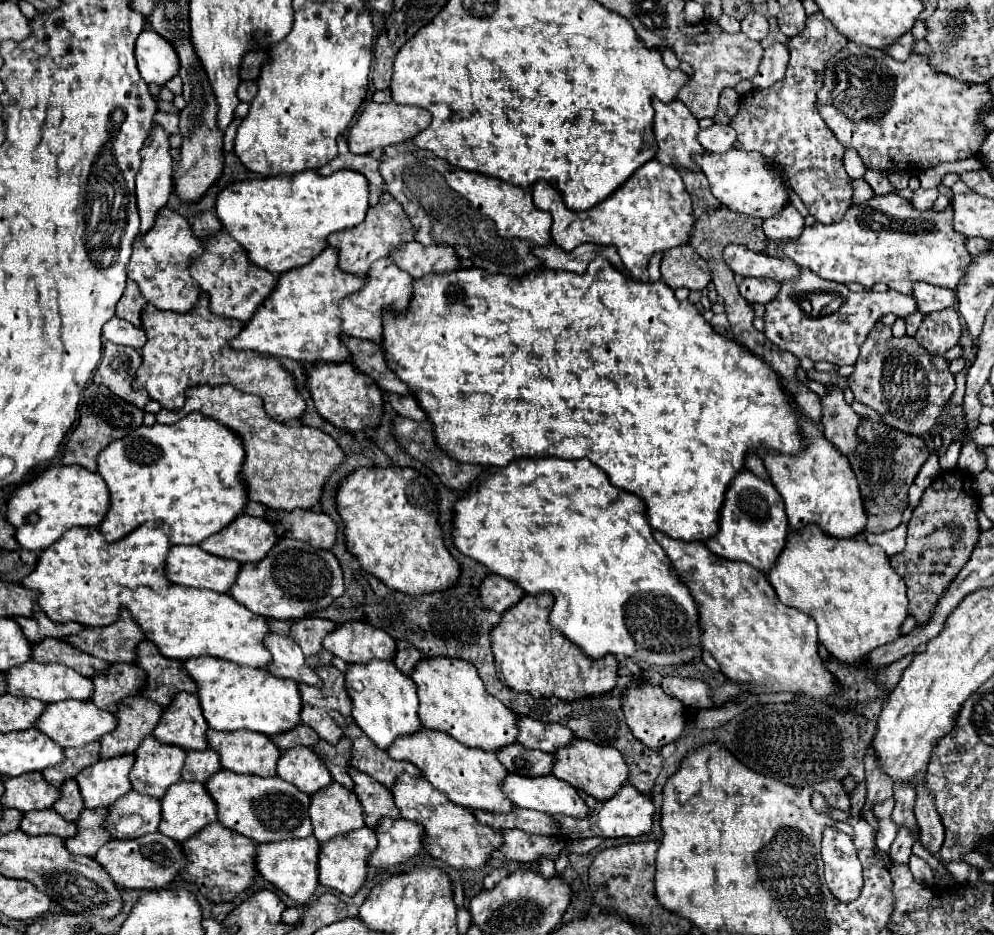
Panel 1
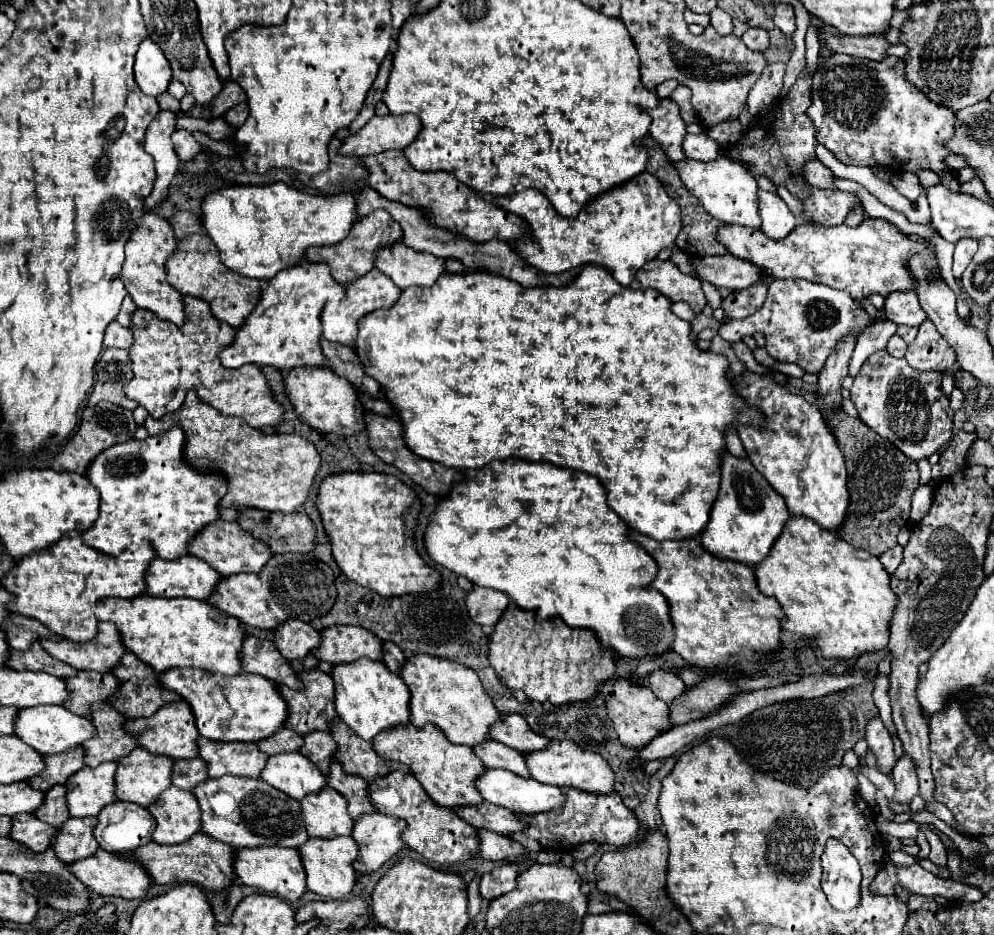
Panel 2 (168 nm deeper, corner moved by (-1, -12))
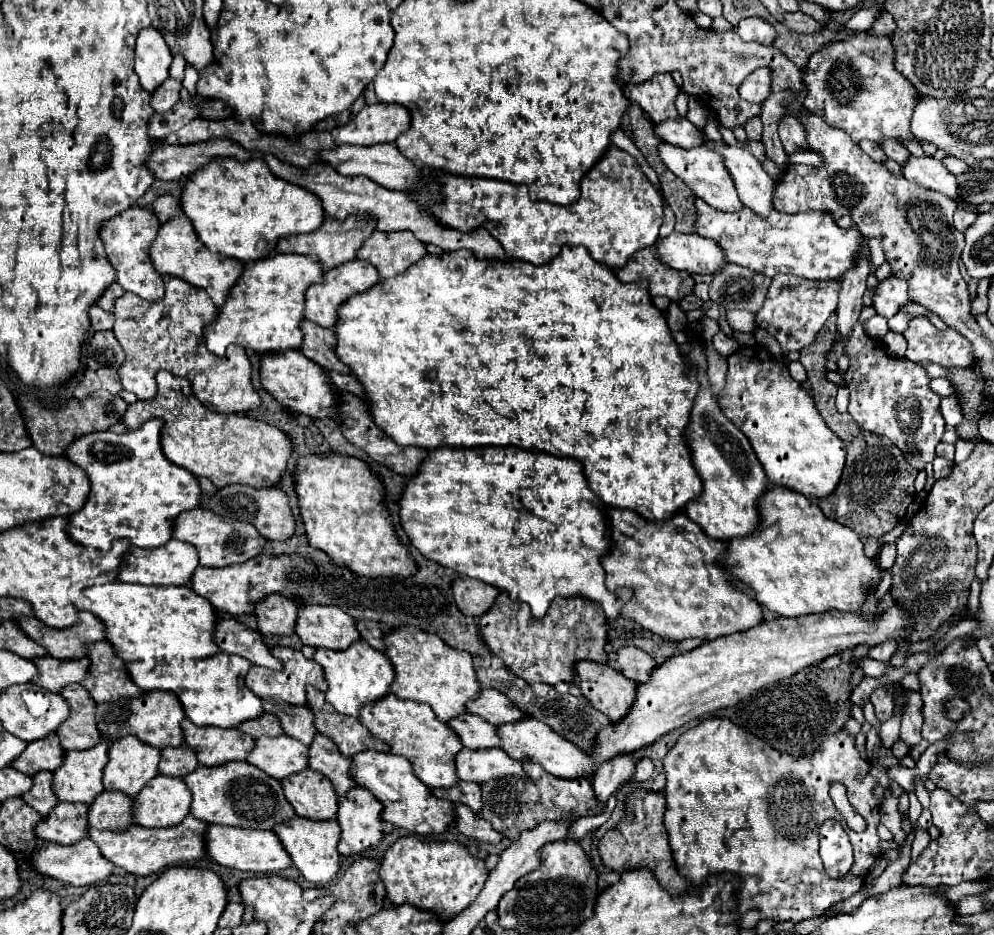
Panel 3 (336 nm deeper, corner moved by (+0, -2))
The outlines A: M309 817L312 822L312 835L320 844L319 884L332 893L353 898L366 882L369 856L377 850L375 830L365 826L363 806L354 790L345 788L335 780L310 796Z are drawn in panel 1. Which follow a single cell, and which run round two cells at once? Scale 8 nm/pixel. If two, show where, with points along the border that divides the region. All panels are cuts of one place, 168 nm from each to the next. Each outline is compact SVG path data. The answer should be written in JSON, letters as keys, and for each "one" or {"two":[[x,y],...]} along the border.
{"A":{"two":[[364,826],[348,833],[338,834],[320,844]]}}

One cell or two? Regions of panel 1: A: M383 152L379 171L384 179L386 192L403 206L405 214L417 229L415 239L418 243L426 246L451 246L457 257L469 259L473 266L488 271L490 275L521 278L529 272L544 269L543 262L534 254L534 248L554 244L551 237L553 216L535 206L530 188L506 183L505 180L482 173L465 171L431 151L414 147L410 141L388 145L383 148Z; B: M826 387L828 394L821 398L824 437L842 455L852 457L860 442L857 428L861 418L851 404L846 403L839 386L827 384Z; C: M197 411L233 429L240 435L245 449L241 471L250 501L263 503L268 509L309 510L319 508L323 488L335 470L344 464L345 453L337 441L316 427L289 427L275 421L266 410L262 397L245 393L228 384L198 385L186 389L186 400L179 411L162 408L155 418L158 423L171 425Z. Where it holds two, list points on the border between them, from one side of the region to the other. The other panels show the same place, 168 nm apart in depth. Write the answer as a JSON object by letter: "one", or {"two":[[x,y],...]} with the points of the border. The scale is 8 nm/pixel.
{"A":"one","B":"one","C":"one"}

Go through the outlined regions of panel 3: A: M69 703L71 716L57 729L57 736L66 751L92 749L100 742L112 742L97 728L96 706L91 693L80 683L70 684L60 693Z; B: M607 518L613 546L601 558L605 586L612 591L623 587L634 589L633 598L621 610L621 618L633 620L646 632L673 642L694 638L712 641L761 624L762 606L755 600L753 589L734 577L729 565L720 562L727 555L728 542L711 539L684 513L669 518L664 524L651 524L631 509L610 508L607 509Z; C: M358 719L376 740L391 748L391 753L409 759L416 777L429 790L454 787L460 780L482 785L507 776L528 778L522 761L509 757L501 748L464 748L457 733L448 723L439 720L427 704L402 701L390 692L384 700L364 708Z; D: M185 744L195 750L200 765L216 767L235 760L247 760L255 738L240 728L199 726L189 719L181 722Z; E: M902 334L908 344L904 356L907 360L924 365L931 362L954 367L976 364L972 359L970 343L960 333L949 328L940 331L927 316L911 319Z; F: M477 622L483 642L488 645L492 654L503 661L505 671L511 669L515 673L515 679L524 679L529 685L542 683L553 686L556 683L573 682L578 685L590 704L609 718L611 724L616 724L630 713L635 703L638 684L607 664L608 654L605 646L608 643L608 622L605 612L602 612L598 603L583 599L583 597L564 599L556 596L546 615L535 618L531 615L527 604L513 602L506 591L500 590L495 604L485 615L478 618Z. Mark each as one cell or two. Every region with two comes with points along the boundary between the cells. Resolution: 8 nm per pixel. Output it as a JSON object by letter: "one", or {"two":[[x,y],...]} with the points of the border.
{"A":"one","B":"one","C":{"two":[[464,748],[454,758],[456,775],[460,779]]},"D":"one","E":"one","F":{"two":[[606,664],[593,660],[581,660],[574,667],[575,676],[573,682]]}}

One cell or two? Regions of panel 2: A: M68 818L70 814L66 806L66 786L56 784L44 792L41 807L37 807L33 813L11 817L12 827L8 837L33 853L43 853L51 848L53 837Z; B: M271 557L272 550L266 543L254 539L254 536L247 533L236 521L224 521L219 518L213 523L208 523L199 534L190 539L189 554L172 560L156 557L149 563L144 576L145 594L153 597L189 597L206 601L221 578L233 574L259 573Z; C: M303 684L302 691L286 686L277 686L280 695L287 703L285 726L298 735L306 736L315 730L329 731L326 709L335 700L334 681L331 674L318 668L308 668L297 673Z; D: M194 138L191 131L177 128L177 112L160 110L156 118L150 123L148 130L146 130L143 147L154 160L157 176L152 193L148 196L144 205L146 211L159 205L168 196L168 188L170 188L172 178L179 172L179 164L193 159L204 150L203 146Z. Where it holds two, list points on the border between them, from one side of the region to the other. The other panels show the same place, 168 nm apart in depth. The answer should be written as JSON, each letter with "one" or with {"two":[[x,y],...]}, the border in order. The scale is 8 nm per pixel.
{"A":{"two":[[32,814],[43,822],[58,828]]},"B":{"two":[[188,554],[201,558],[221,577]]},"C":"one","D":{"two":[[176,127],[170,139],[173,150],[181,162]]}}

